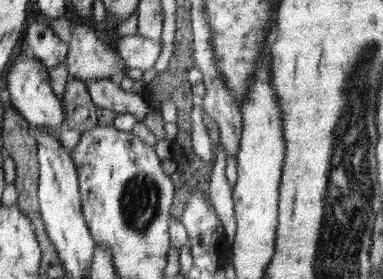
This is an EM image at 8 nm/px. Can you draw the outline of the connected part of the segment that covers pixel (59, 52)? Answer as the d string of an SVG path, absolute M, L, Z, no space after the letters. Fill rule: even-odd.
M33 21L27 27L26 39L29 51L48 68L67 62L68 45L47 24Z

